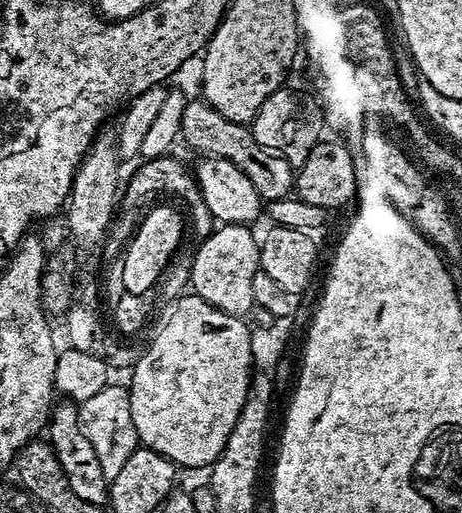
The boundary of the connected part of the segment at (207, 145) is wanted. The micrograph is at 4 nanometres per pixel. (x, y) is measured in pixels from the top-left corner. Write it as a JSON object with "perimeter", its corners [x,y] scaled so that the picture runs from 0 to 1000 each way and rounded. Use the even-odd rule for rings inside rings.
{"perimeter":[[[435,193],[411,195],[396,220],[394,273],[400,271],[409,285],[435,294],[433,300],[496,310],[500,318],[530,333],[545,357],[561,357],[561,361],[565,361],[565,341],[595,341],[591,365],[630,372],[639,351],[632,320],[597,300],[591,300],[591,314],[569,314],[569,310],[565,310],[565,318],[548,314],[548,287],[539,287],[539,279],[530,279],[530,271],[522,271],[541,261],[545,261],[545,253],[537,246],[509,242],[500,234],[487,232],[470,214]],[[535,302],[539,302],[539,310],[535,310]]]}

